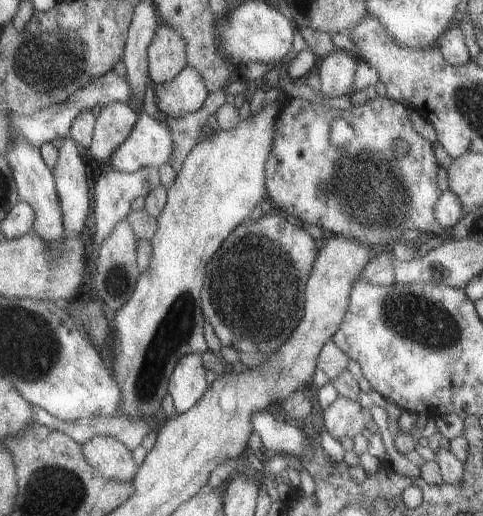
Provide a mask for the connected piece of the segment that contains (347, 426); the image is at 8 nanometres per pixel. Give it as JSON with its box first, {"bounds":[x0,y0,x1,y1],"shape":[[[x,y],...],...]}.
{"bounds":[322,396,371,441],"shape":[[[338,396],[322,410],[325,431],[336,441],[343,437],[352,439],[366,428],[371,413],[359,405],[358,401]]]}

